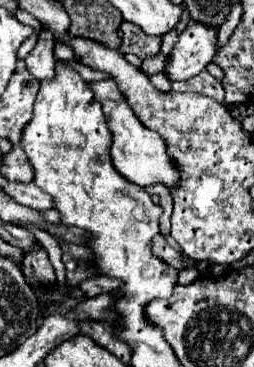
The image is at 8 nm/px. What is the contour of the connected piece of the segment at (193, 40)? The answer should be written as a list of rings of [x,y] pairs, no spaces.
[[[189,24],[179,34],[177,44],[169,54],[165,74],[171,82],[189,80],[205,70],[217,52],[217,32],[213,28],[201,28],[201,24]]]

